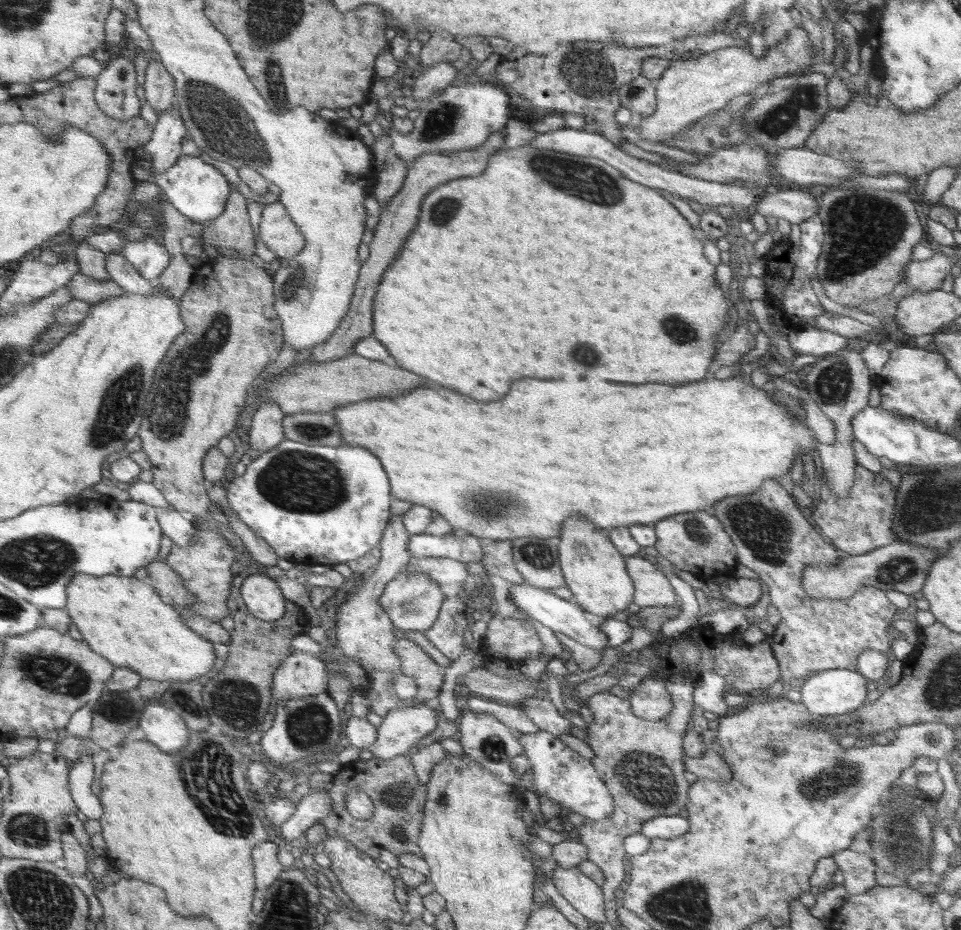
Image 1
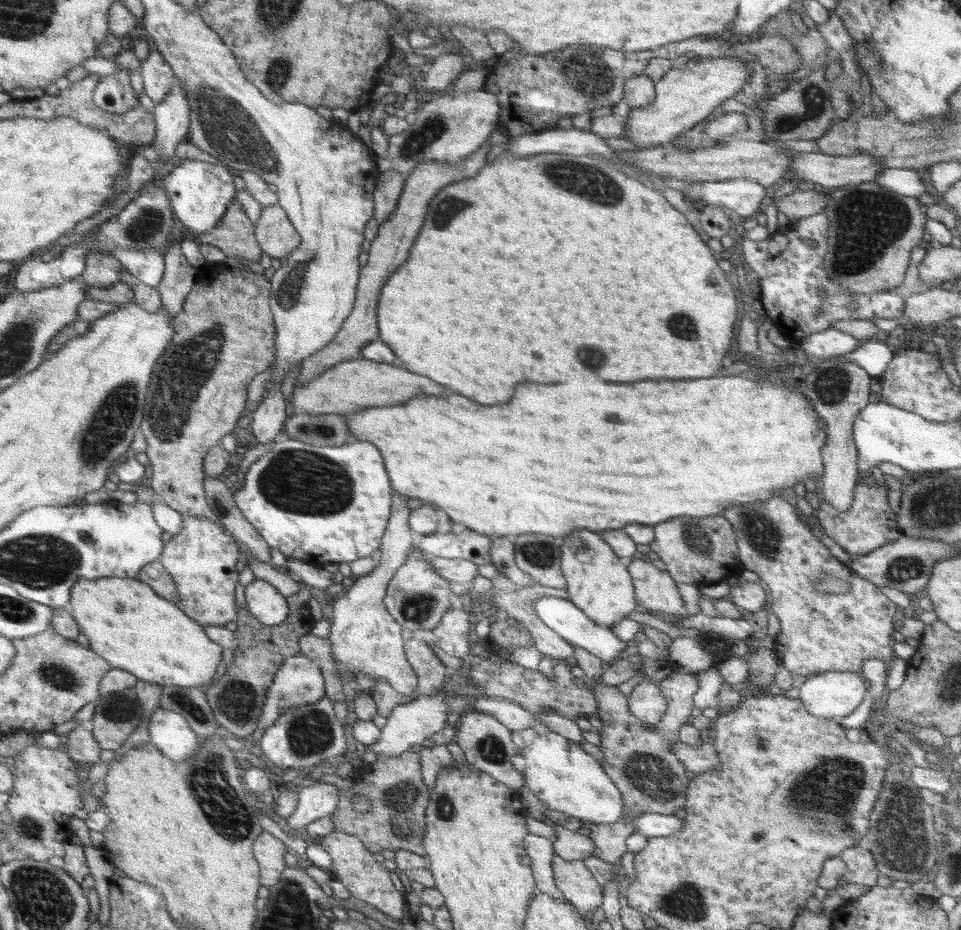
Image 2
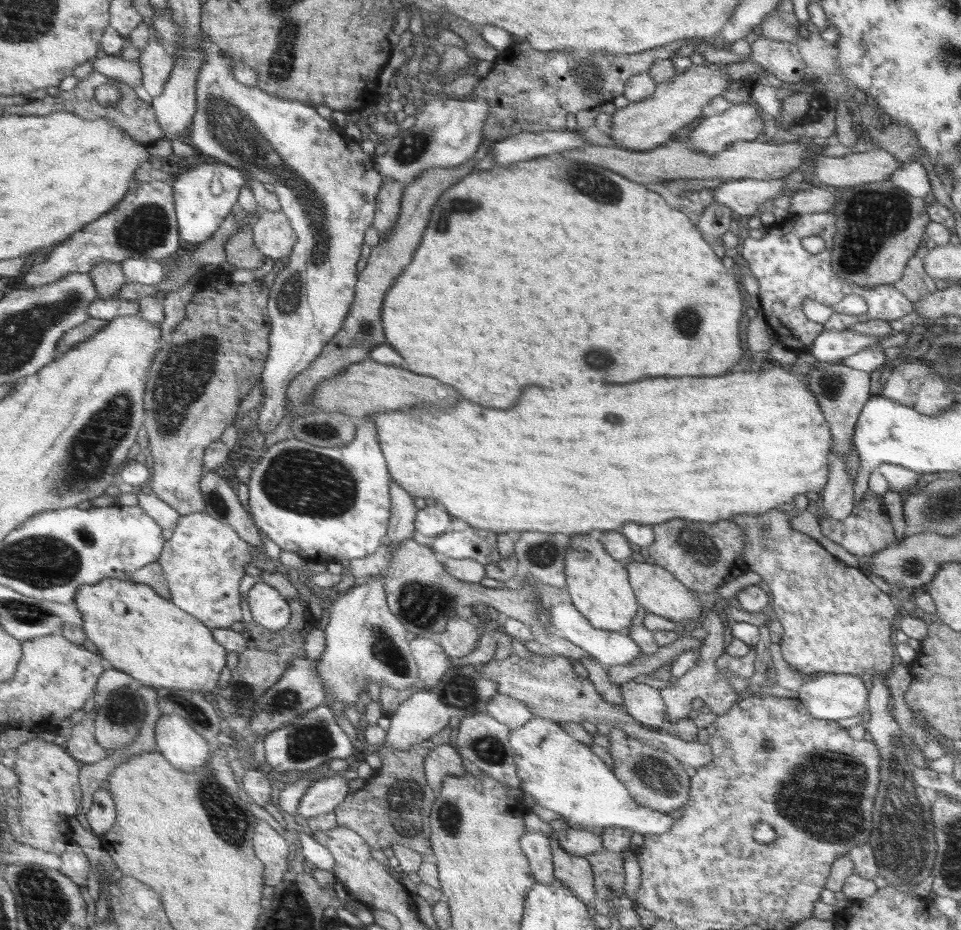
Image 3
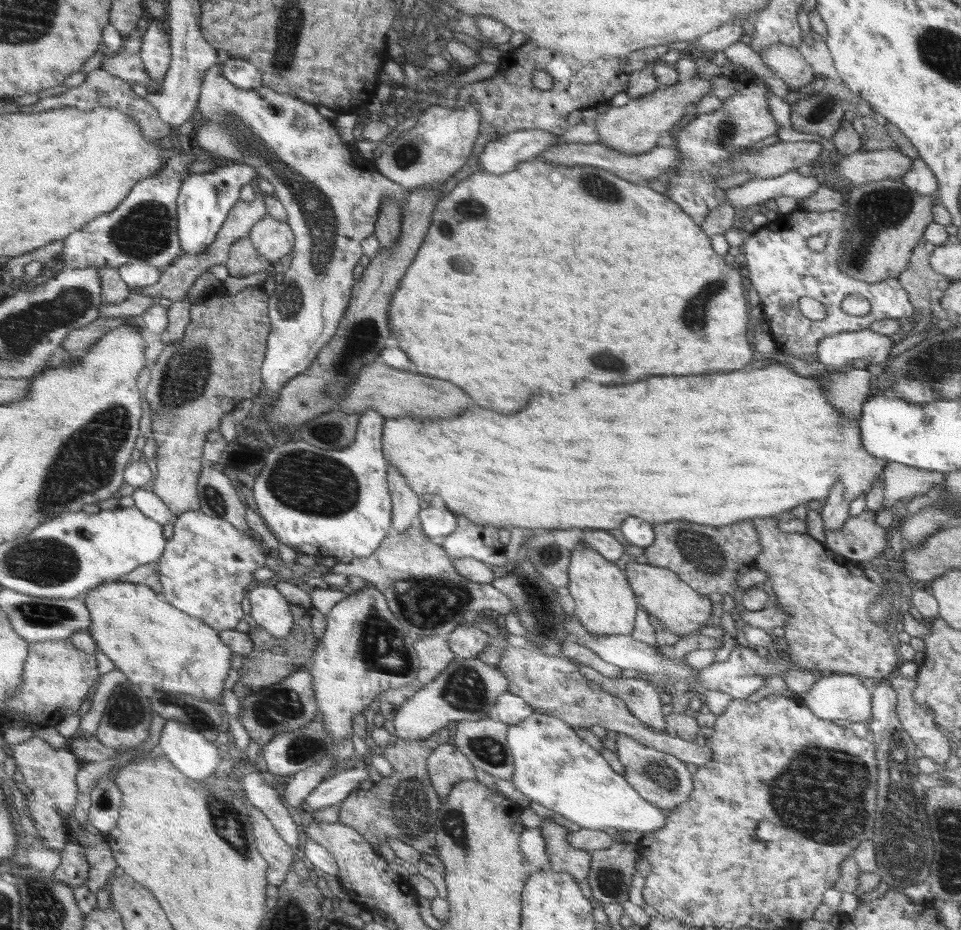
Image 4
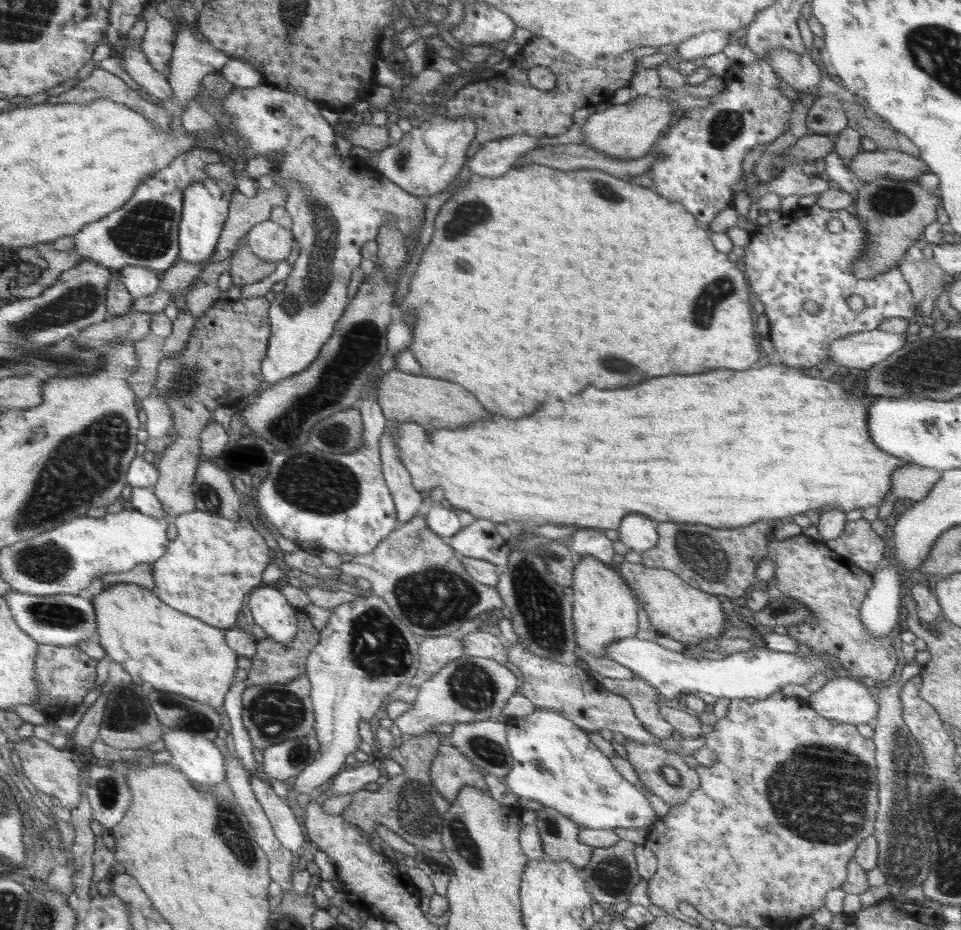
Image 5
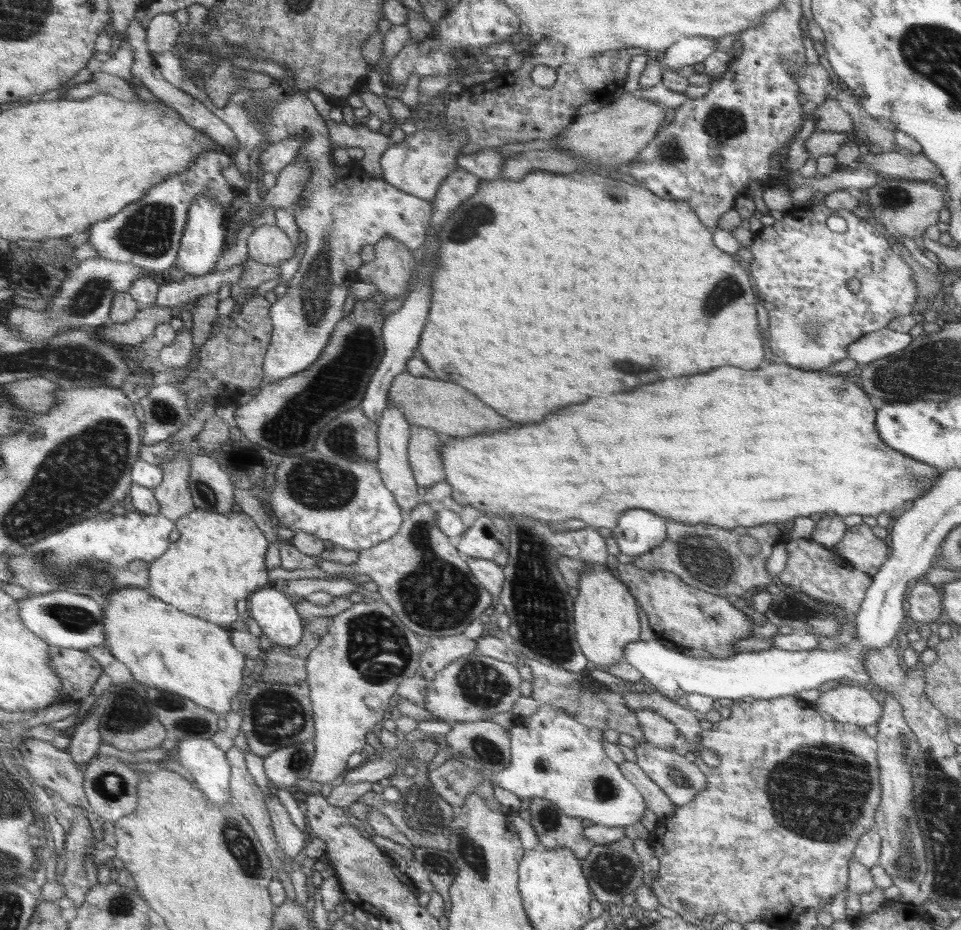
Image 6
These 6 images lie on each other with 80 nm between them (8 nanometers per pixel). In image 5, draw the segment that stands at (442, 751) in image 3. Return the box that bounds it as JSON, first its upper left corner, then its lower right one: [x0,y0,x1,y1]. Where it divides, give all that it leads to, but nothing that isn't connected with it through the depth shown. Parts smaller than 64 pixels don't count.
[429,745,486,802]

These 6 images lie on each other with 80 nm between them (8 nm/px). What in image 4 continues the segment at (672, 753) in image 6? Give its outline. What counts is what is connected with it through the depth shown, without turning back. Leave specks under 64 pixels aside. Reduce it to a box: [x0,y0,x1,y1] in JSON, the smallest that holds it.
[615,733,693,810]

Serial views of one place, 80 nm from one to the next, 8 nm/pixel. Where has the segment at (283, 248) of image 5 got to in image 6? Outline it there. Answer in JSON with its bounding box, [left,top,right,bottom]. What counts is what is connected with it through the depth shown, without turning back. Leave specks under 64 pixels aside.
[243,225,295,265]

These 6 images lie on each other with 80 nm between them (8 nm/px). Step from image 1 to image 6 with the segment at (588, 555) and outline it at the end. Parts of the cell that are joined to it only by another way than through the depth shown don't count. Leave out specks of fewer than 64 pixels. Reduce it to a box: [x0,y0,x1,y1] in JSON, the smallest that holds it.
[573,564,641,670]

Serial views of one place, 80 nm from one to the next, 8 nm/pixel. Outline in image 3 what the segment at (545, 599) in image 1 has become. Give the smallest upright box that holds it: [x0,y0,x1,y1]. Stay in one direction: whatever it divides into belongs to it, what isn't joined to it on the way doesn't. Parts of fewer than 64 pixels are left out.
[549,600,642,667]

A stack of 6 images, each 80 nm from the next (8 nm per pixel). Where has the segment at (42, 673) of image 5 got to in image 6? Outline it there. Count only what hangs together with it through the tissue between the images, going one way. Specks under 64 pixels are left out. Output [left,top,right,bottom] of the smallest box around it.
[49,646,103,699]

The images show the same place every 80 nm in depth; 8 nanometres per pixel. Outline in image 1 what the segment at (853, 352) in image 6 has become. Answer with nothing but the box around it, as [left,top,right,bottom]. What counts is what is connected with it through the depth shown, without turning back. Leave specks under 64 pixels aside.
[788,326,849,358]

